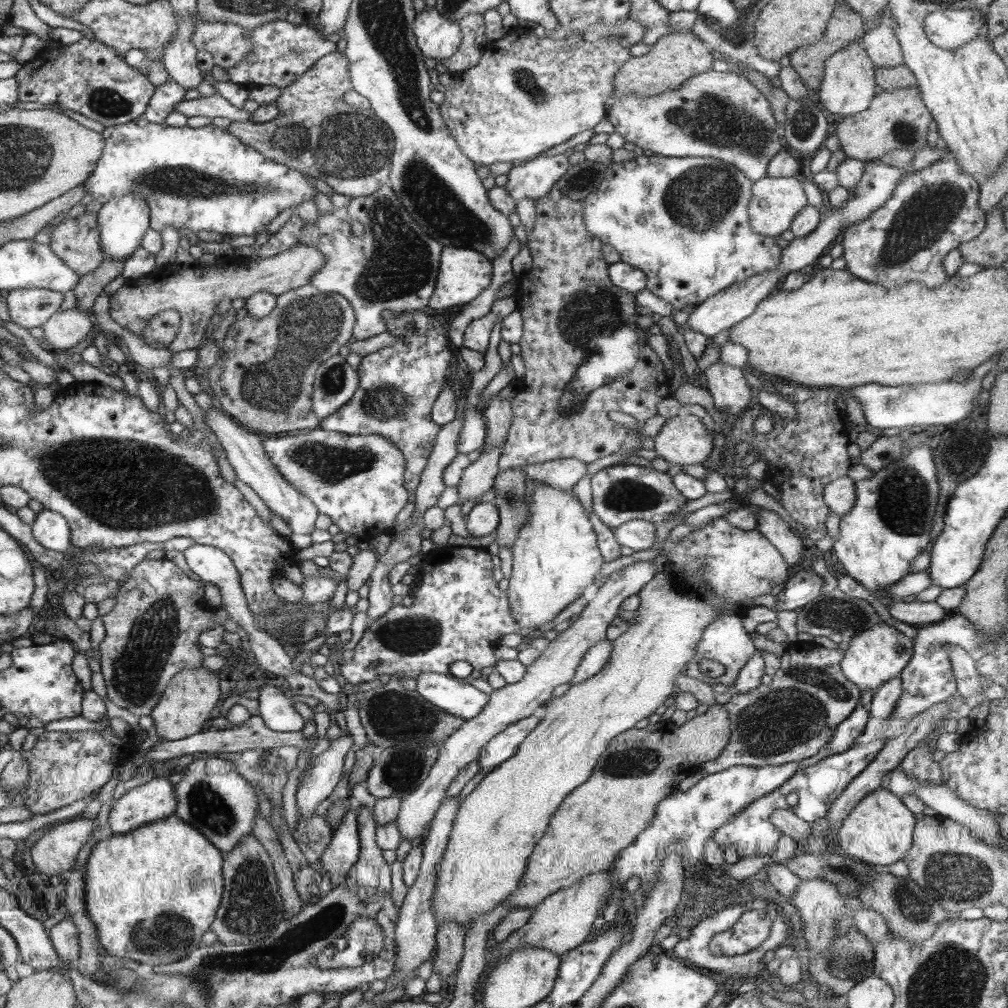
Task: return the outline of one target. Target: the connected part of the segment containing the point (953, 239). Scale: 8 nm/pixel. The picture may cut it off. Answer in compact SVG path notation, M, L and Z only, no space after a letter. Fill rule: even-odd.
M947 157L934 161L931 165L905 174L898 181L893 195L865 219L851 224L841 234L844 246L842 258L846 260L845 269L859 279L880 284L884 288L902 286L916 280L926 288L938 288L949 276L942 265L942 258L959 248L963 242L979 236L987 224L987 213L978 206L979 181L972 175L961 171L956 159Z

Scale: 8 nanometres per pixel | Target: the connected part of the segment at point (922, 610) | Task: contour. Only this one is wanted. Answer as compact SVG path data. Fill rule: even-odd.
M892 600L886 601L886 605L892 618L917 627L937 623L946 619L952 613L936 601L904 602L902 600Z

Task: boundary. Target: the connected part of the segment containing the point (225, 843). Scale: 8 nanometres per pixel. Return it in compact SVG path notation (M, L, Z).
M219 757L208 759L194 759L182 777L182 780L176 784L177 791L177 810L176 815L183 821L194 825L194 828L200 829L205 833L223 854L228 854L234 850L234 847L240 843L246 835L253 833L256 826L258 813L258 796L255 788L246 780L236 769L232 761Z

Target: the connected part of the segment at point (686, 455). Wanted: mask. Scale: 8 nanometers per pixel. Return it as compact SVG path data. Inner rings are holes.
M680 413L668 418L654 438L654 450L668 463L703 465L715 448L713 433L698 416Z

